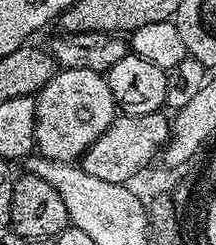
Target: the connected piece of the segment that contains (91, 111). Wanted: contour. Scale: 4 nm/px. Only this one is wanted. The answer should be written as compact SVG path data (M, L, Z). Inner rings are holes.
M59 69L36 95L37 153L57 162L77 163L93 142L114 122L114 97L103 75L91 70Z

